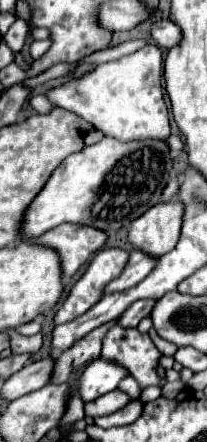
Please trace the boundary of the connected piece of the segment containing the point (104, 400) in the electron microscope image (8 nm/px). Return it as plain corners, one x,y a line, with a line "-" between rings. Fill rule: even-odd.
112,391
112,393
108,393
108,395
102,395
102,397
98,397
96,401
92,401
92,403
86,403
84,405
84,409
86,409
86,417
104,417
104,415
110,415
110,413
114,413
114,411
118,411
120,407
124,407
126,403
130,401
130,397
126,395
126,393
122,393
122,391

